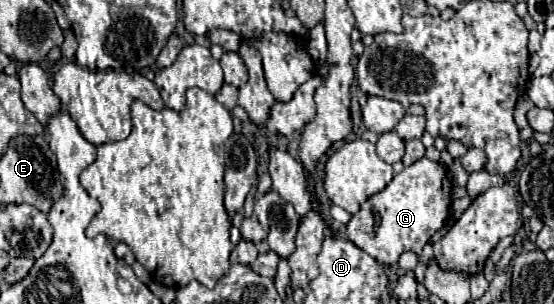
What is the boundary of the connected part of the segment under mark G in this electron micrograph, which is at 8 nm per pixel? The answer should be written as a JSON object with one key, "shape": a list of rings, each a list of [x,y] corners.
{"shape":[[[424,156],[412,166],[406,166],[400,174],[396,174],[382,192],[370,196],[360,206],[360,210],[352,214],[342,236],[356,244],[366,254],[370,254],[378,264],[394,266],[398,264],[400,254],[408,250],[416,254],[422,252],[430,236],[436,230],[440,230],[448,220],[450,204],[452,204],[452,182],[446,176],[446,168]]]}

